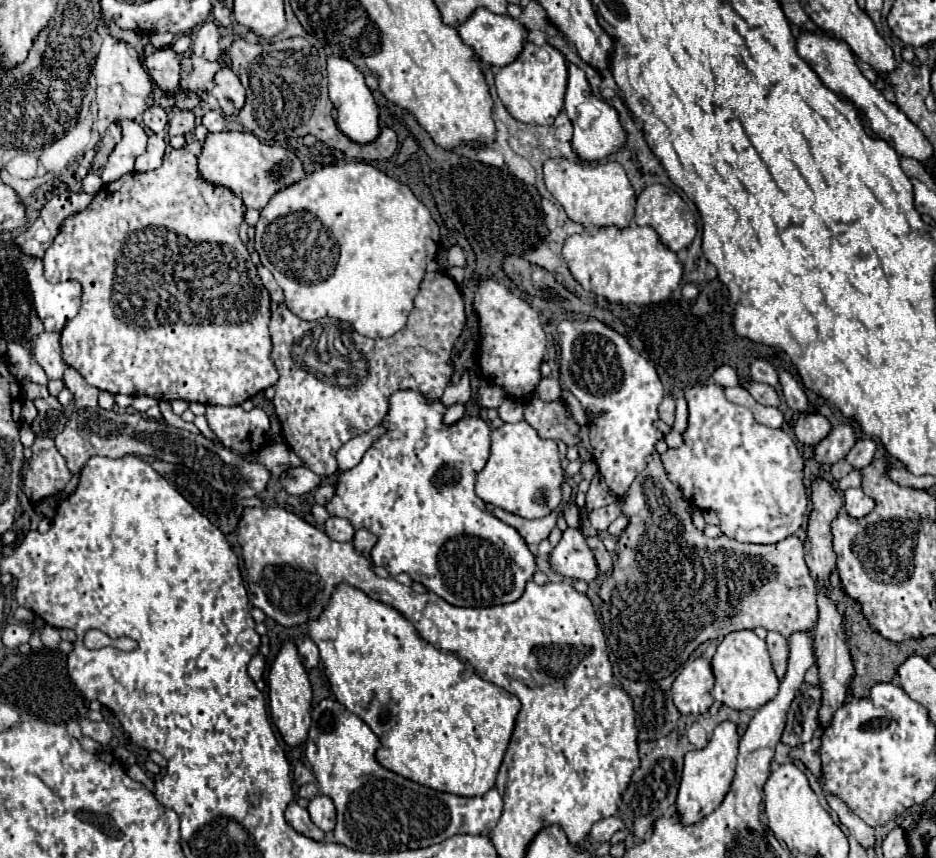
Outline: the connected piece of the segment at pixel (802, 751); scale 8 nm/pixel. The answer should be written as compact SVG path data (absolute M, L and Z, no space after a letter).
M814 737L812 741L806 743L806 747L796 747L792 751L792 757L800 759L818 779L820 779L820 737Z

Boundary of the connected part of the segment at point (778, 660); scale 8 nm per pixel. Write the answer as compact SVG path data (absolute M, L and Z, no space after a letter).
M768 631L766 645L768 645L770 657L772 657L772 667L774 667L776 675L782 679L786 673L786 661L788 661L788 641L778 631Z

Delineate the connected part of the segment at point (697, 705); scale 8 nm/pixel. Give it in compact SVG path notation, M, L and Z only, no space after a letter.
M704 657L692 659L684 665L672 685L672 699L682 715L706 713L712 705L714 675L710 661Z

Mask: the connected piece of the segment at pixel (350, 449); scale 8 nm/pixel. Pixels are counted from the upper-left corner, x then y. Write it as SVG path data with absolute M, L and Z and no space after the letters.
M374 427L372 431L358 435L358 437L350 439L346 445L342 445L342 449L336 453L338 469L348 471L348 469L356 467L362 461L362 455L366 453L366 449L372 445L372 441L376 441L382 433L384 433L384 427Z

